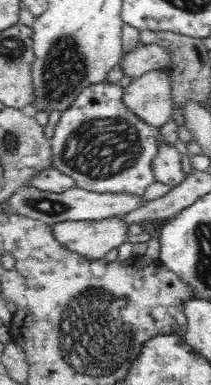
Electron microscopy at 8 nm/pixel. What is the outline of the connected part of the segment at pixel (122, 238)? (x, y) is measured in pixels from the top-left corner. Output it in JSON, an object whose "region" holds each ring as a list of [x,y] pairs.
{"region":[[[122,217],[60,222],[53,229],[66,248],[96,260],[124,244],[128,240],[129,227]]]}

